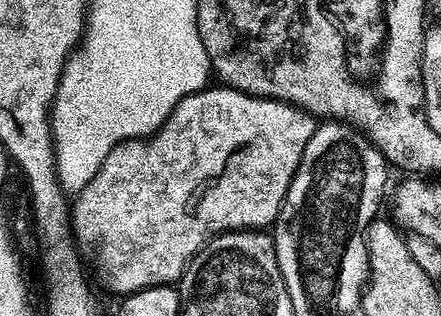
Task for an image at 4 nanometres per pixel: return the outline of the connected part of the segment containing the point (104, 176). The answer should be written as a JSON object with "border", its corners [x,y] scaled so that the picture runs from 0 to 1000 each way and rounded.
{"border":[[[469,278],[465,285],[451,285],[447,297],[429,297],[417,304],[408,316],[408,329],[385,358],[385,377],[370,392],[358,421],[329,440],[329,443],[297,443],[293,449],[277,449],[274,459],[263,468],[254,468],[254,481],[245,481],[245,494],[236,506],[236,519],[227,532],[227,544],[218,544],[218,557],[209,557],[209,570],[200,570],[200,582],[190,582],[186,601],[175,604],[170,633],[163,639],[163,725],[179,756],[206,753],[213,766],[231,766],[231,829],[240,839],[240,867],[249,877],[249,892],[259,902],[259,918],[268,927],[268,937],[283,937],[290,930],[306,930],[311,918],[324,918],[338,905],[381,905],[401,896],[410,883],[413,867],[422,858],[424,835],[440,820],[440,807],[476,763],[478,753],[506,737],[528,734],[535,728],[565,728],[569,734],[592,731],[596,722],[619,718],[621,699],[630,690],[630,674],[639,655],[639,636],[649,630],[649,611],[653,595],[662,582],[667,566],[667,547],[671,532],[680,519],[680,506],[689,494],[689,468],[698,468],[698,443],[707,443],[717,408],[717,373],[696,348],[685,348],[683,339],[664,332],[655,323],[626,323],[617,310],[574,310],[569,297],[546,297],[540,285],[524,285],[519,278]]]}

